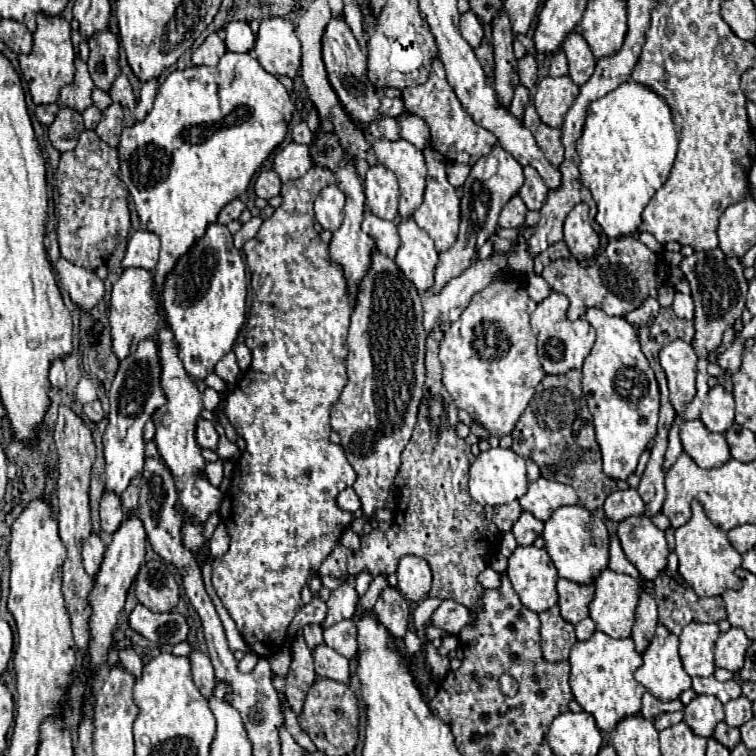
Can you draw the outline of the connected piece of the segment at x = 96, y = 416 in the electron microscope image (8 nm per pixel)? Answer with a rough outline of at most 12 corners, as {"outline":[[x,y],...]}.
{"outline":[[96,399],[84,405],[90,421],[98,423],[104,417],[102,403]]}

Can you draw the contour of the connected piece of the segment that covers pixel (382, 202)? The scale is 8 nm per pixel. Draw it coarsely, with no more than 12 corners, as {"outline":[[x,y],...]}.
{"outline":[[374,165],[364,179],[366,205],[388,221],[398,217],[398,181]]}

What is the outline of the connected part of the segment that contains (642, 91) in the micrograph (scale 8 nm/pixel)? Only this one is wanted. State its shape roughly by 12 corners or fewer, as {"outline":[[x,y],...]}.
{"outline":[[638,83],[590,103],[580,183],[610,239],[634,235],[678,149]]}

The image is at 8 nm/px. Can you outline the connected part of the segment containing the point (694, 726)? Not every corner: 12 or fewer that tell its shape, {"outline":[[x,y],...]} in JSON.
{"outline":[[710,695],[694,697],[684,721],[702,737],[710,737],[724,721],[722,703]]}

